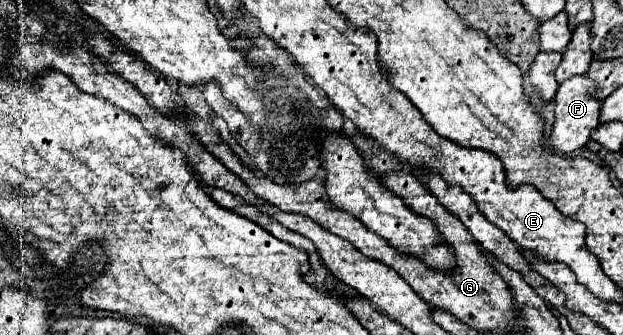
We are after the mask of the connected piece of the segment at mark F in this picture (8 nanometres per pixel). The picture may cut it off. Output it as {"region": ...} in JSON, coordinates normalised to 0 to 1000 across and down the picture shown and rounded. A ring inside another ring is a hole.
{"region":[[[925,224],[909,236],[892,278],[892,367],[886,385],[886,439],[896,457],[918,457],[934,445],[947,421],[947,397],[963,373],[966,301],[957,284],[957,242],[947,242],[941,224]]]}

